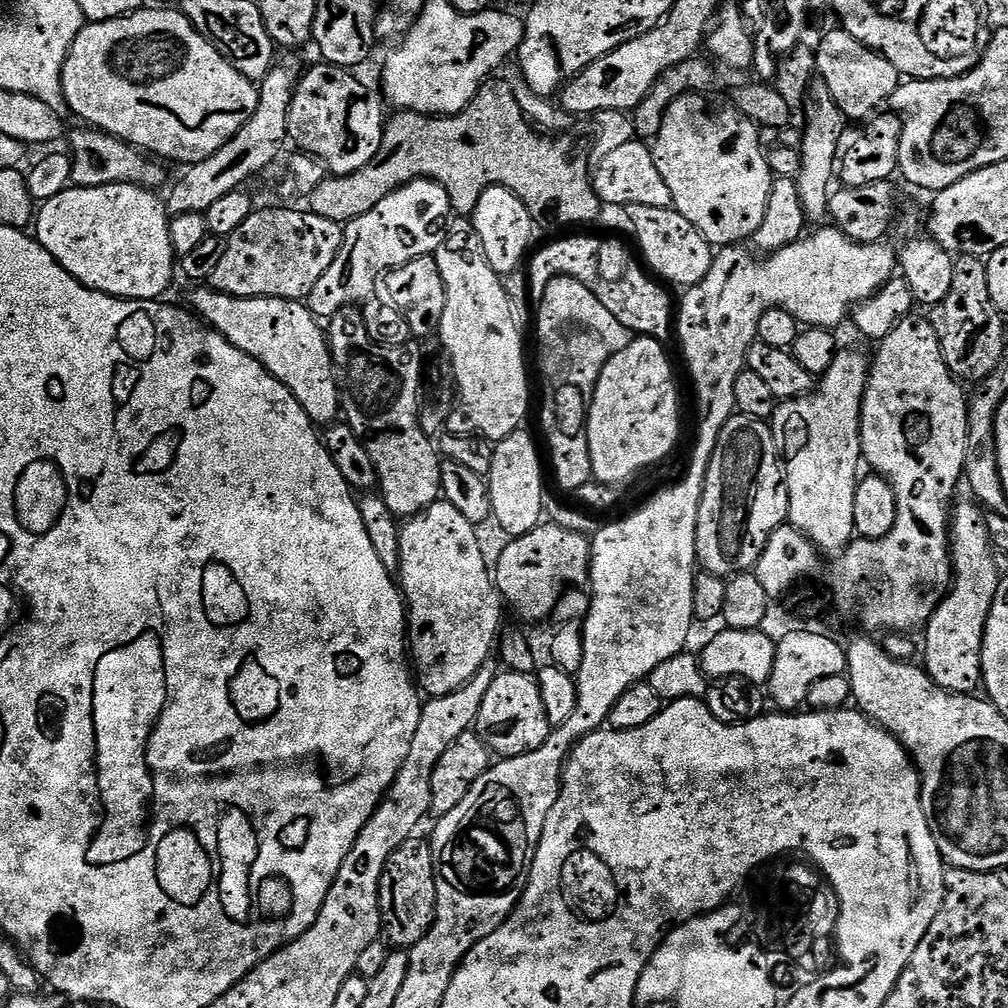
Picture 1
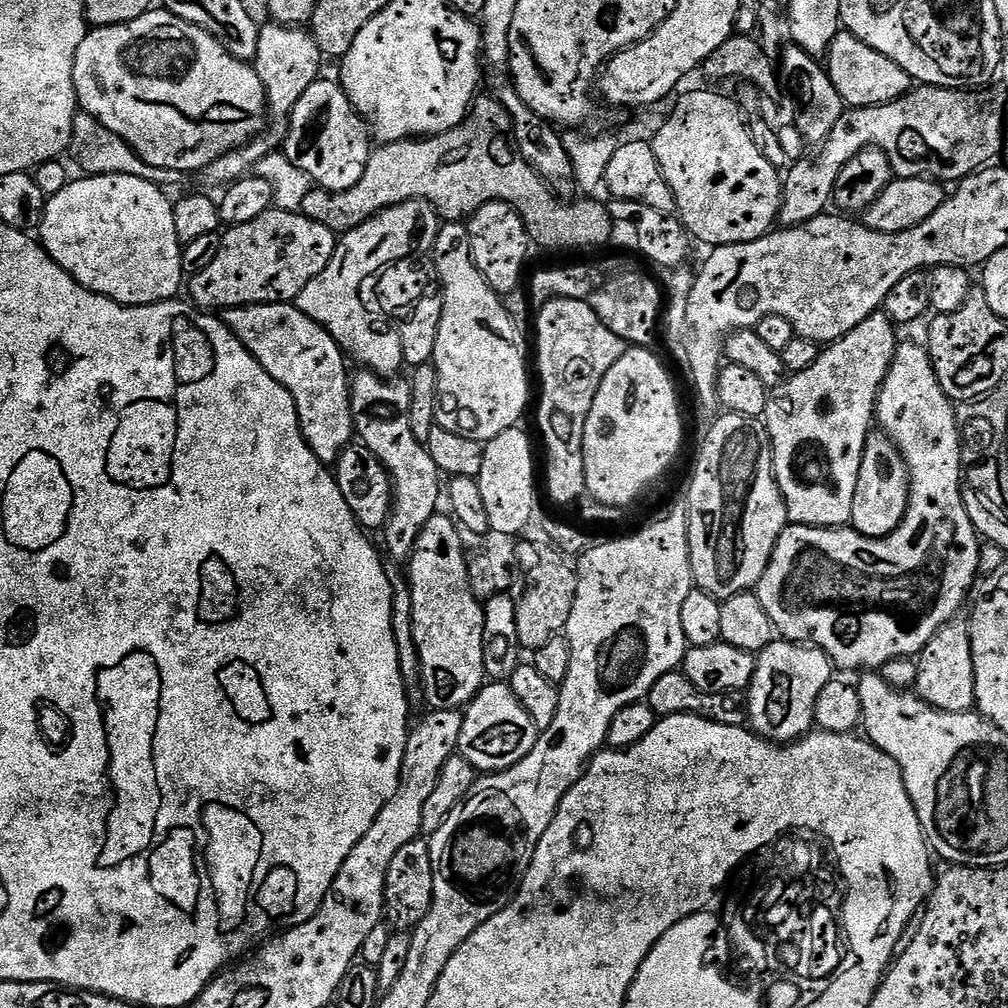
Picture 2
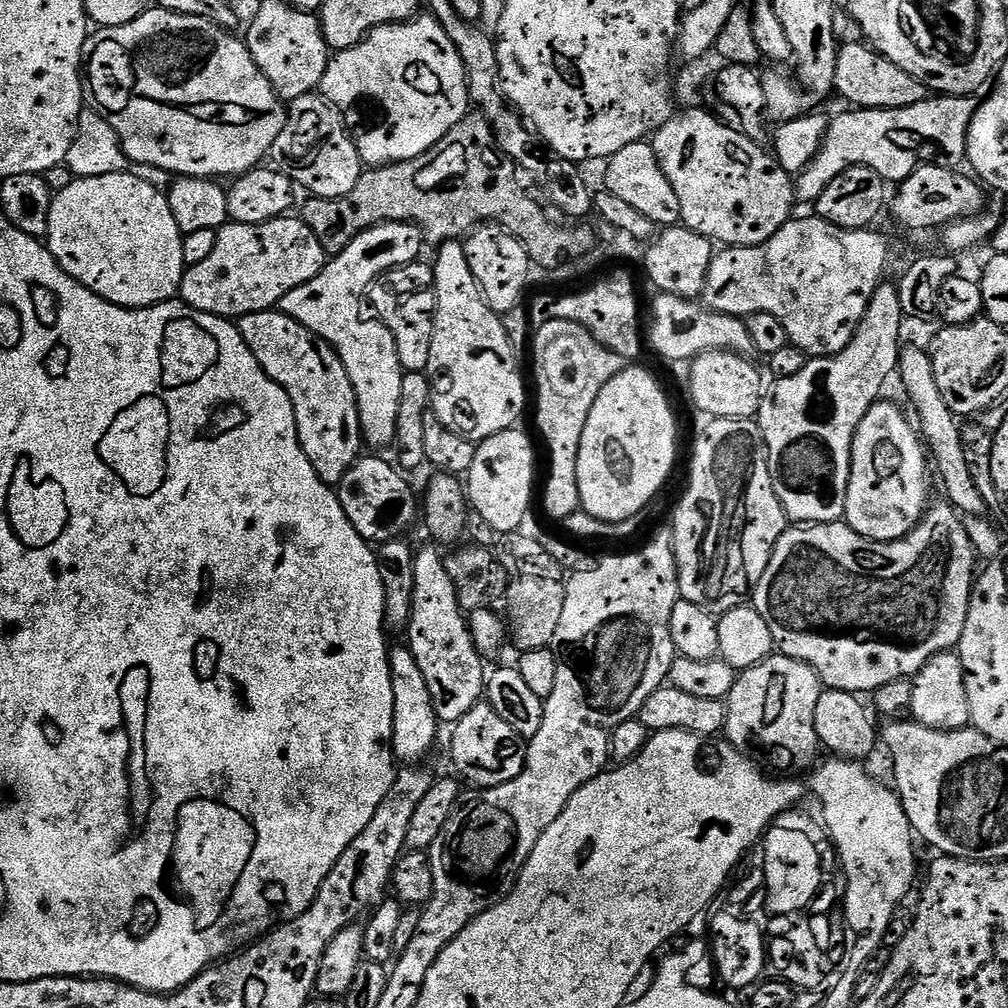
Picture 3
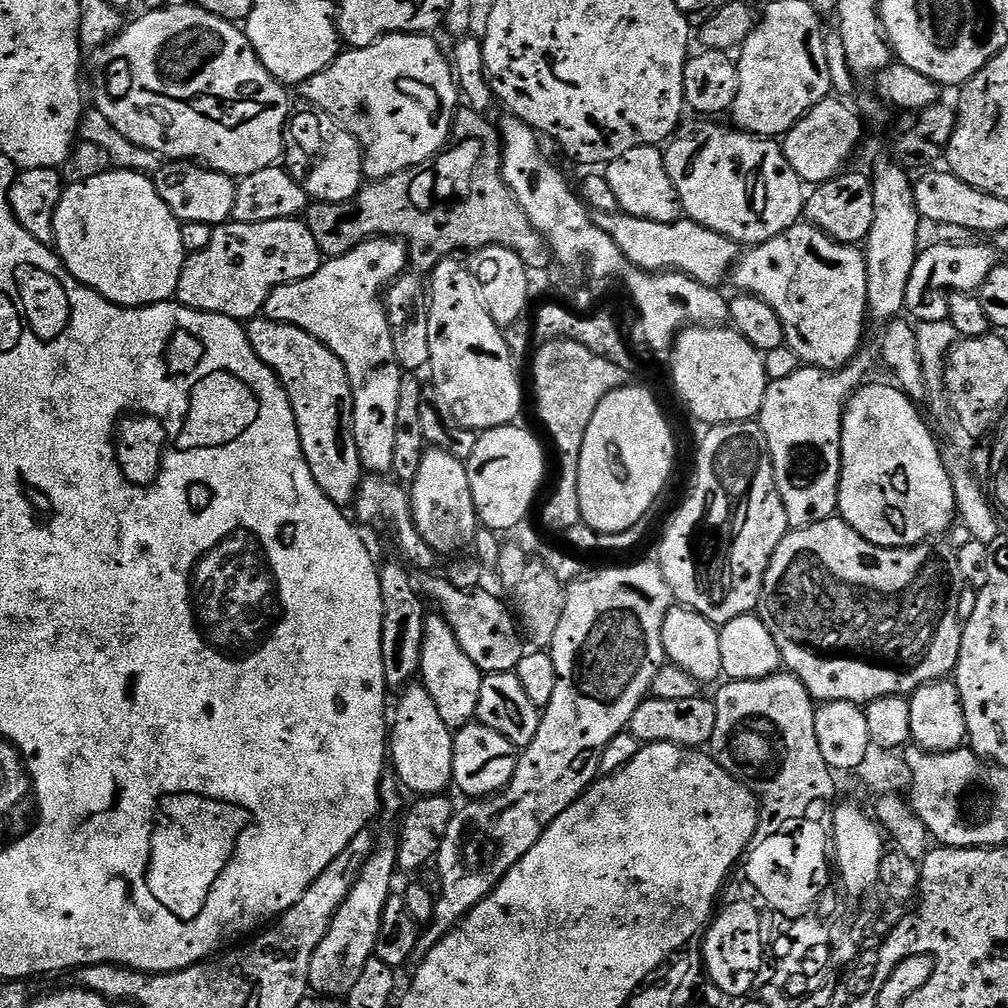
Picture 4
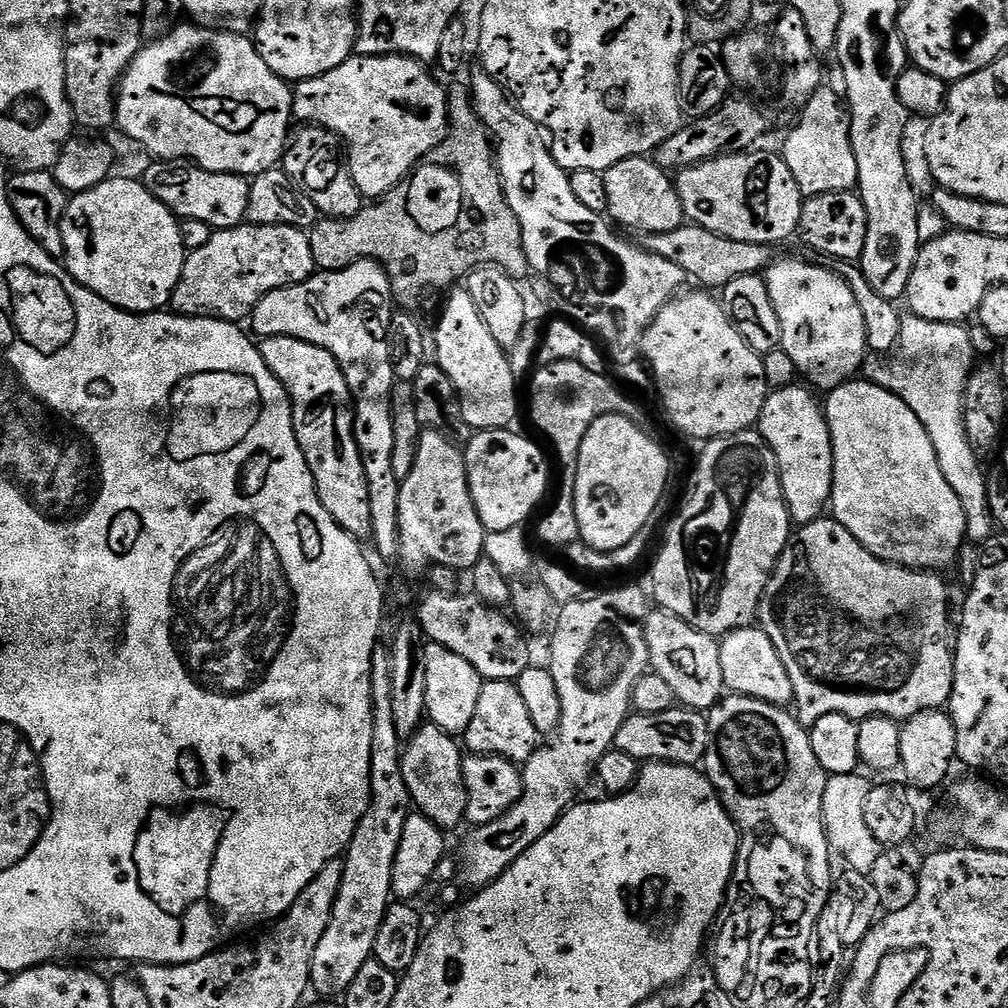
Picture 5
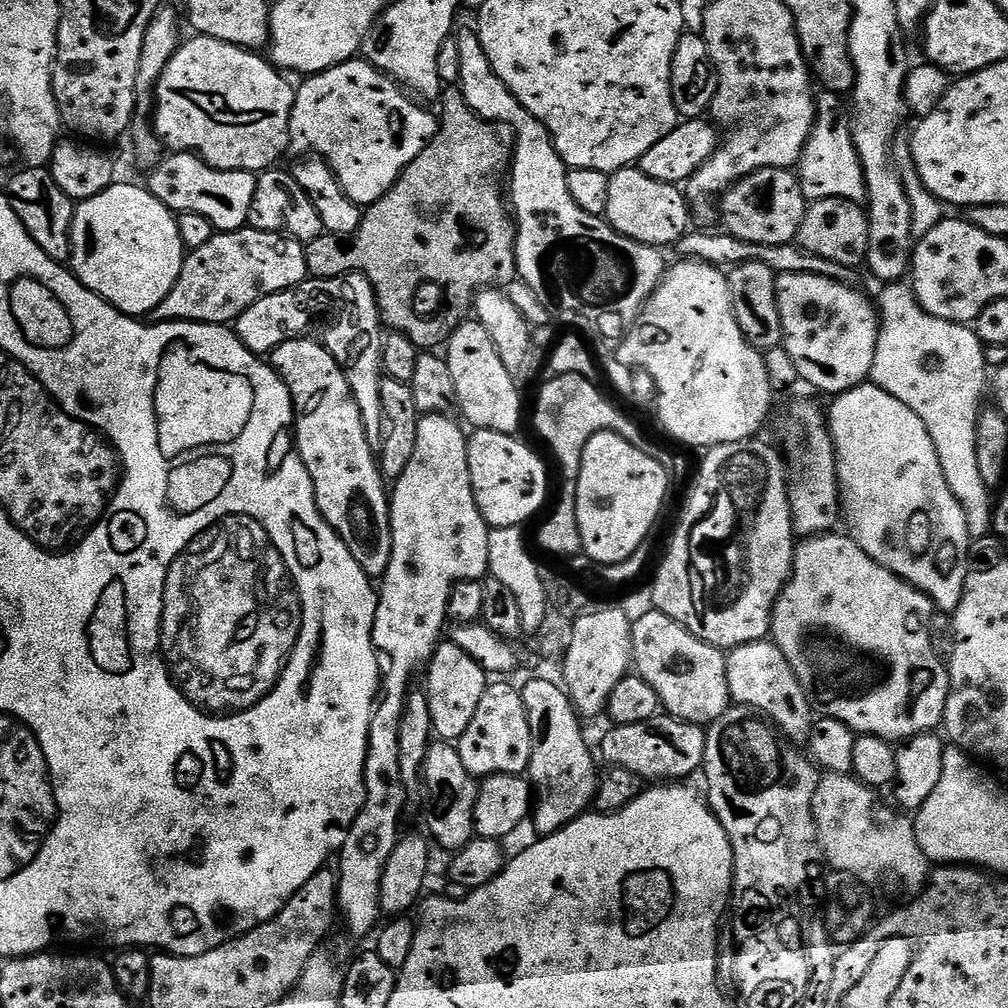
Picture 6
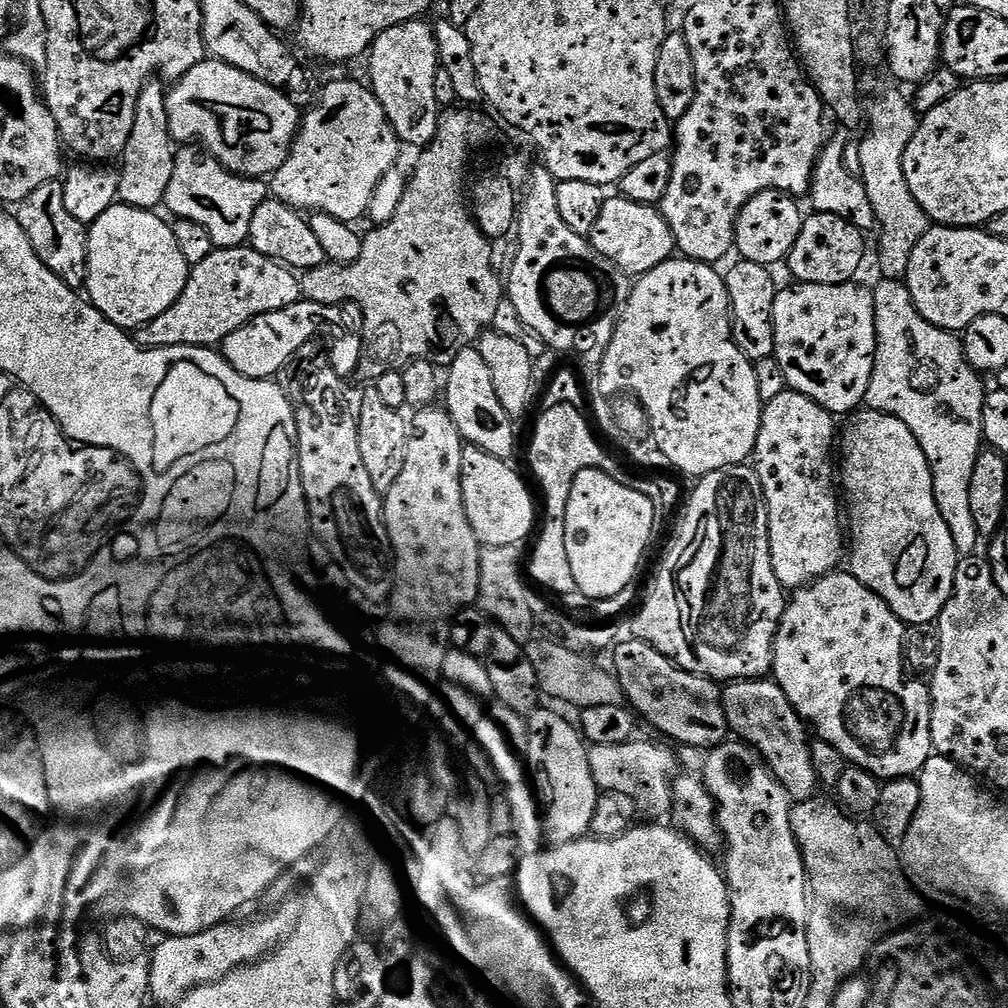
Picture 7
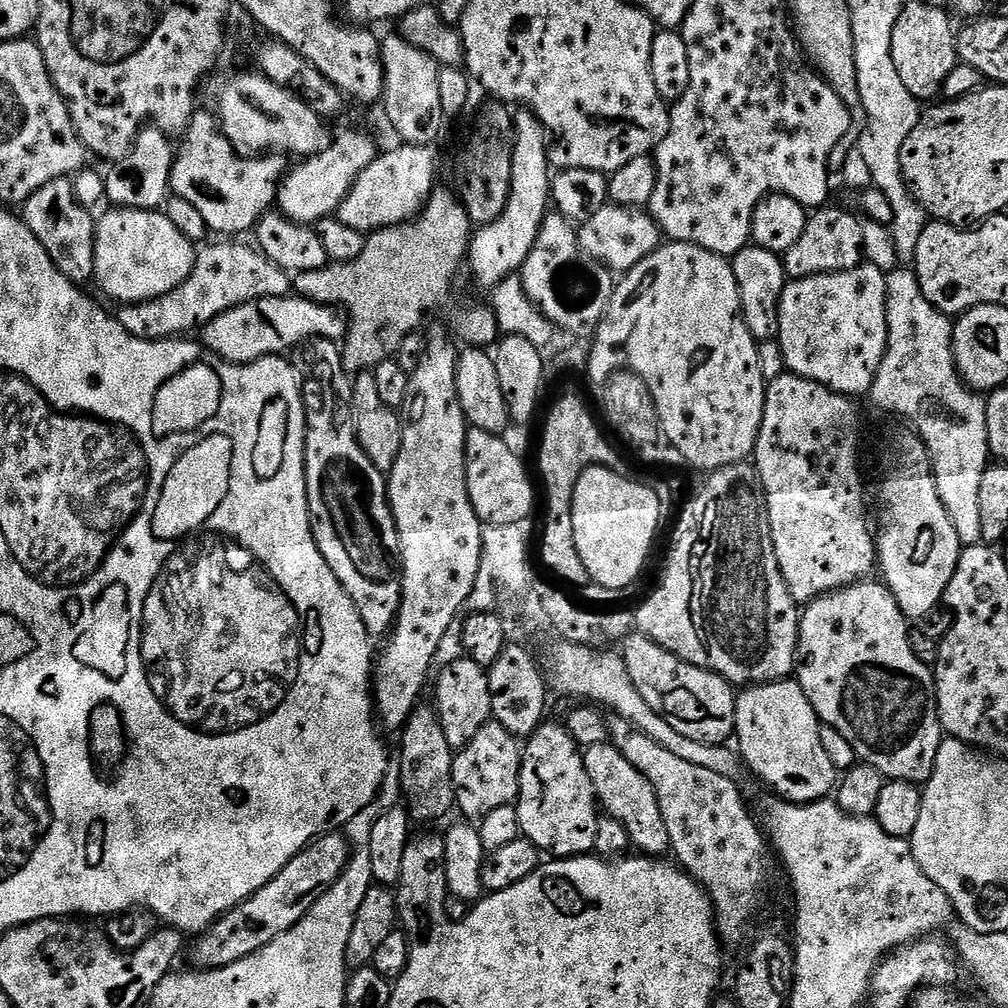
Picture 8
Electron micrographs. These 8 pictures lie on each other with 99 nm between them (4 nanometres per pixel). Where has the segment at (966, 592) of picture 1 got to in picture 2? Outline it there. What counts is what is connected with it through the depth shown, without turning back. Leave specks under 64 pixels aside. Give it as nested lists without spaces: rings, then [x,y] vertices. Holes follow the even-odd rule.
[[[957,618],[942,626],[924,647],[918,663],[920,669],[914,692],[921,700],[939,712],[971,712],[976,708],[974,658],[970,650],[968,626],[963,619]]]

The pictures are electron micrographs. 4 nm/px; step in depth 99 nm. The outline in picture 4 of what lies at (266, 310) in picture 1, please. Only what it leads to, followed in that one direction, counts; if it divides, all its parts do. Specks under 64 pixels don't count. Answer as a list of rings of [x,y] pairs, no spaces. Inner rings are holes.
[[[267,318],[247,321],[248,341],[267,368],[271,368],[290,398],[300,435],[302,454],[314,474],[314,482],[339,508],[355,505],[365,475],[352,433],[352,387],[342,362],[318,338]]]

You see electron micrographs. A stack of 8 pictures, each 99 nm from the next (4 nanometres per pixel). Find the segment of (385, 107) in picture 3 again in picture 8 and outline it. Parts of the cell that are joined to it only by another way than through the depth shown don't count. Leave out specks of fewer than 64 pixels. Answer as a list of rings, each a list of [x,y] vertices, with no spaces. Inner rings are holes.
[[[344,128],[337,136],[335,133],[322,151],[301,159],[297,163],[300,165],[285,175],[278,193],[280,215],[307,226],[315,226],[321,220],[331,217],[354,186],[358,174],[373,164],[377,155],[378,147],[366,133],[356,128]]]

